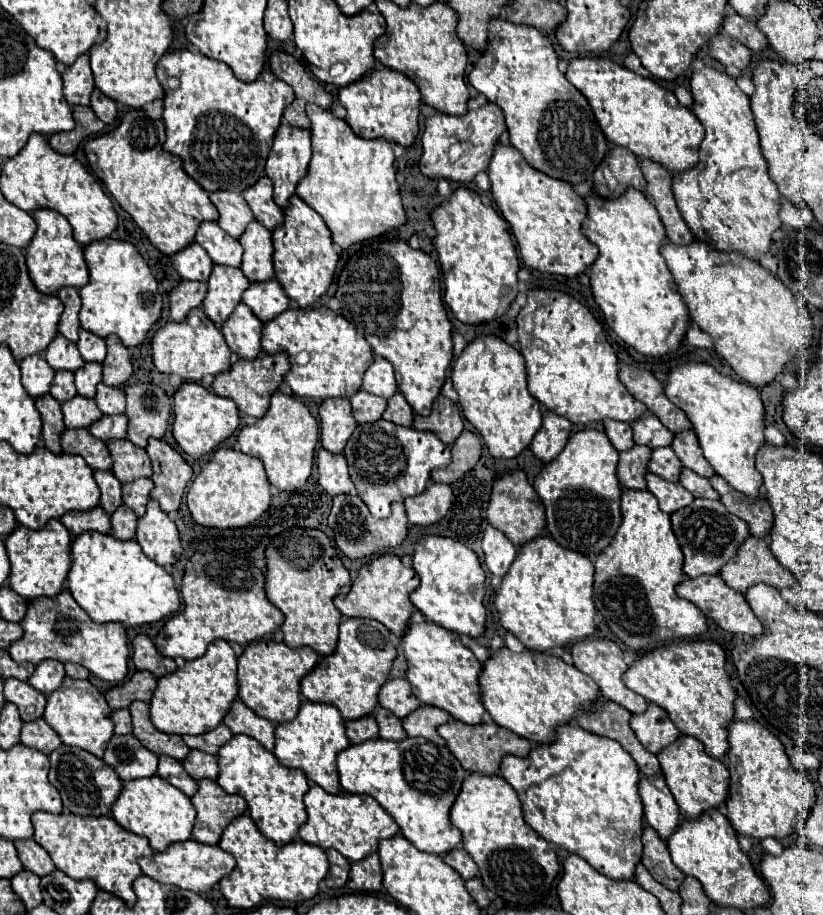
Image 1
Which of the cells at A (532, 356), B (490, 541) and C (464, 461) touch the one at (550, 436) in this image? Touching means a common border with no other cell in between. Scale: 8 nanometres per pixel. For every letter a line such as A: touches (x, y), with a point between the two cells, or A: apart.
A: touches (559, 414)
B: apart
C: apart

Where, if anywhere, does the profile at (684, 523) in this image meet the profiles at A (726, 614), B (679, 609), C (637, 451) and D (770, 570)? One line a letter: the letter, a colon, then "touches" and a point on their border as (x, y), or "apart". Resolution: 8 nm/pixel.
A: touches (702, 575)
B: touches (678, 545)
C: apart
D: touches (734, 556)

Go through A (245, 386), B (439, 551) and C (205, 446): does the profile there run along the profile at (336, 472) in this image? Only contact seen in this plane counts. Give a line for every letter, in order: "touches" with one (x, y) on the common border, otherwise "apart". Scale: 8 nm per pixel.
A: apart
B: apart
C: apart

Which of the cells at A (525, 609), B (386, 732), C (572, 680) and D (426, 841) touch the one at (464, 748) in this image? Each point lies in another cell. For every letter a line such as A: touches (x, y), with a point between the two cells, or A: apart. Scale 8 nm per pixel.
A: apart
B: apart
C: touches (511, 731)
D: touches (456, 758)

